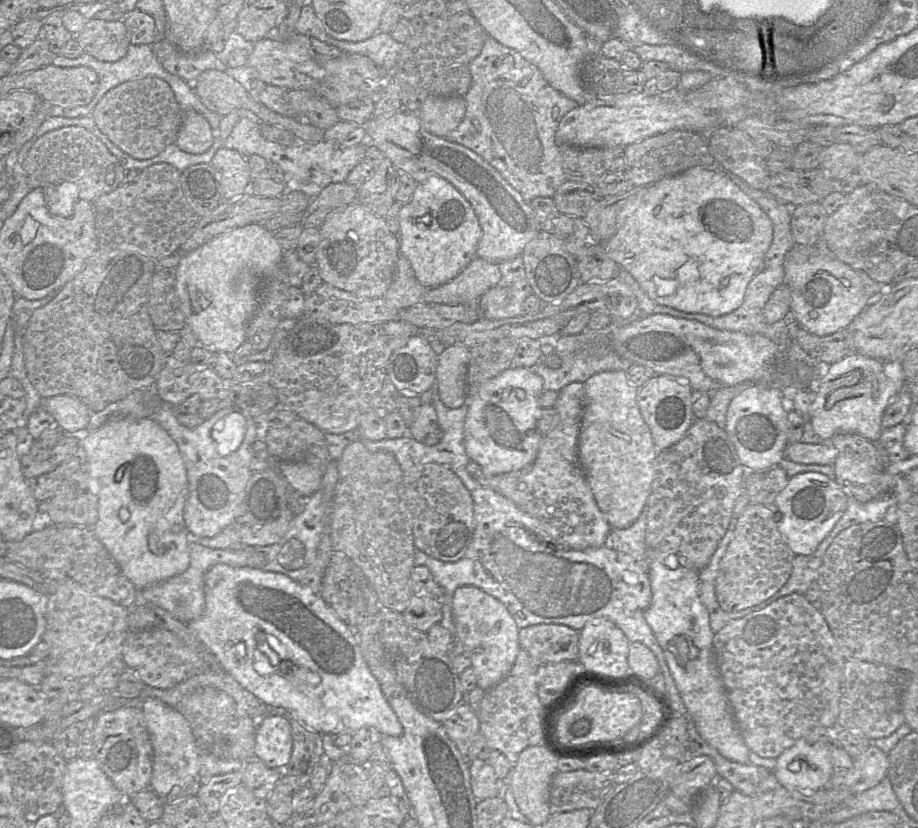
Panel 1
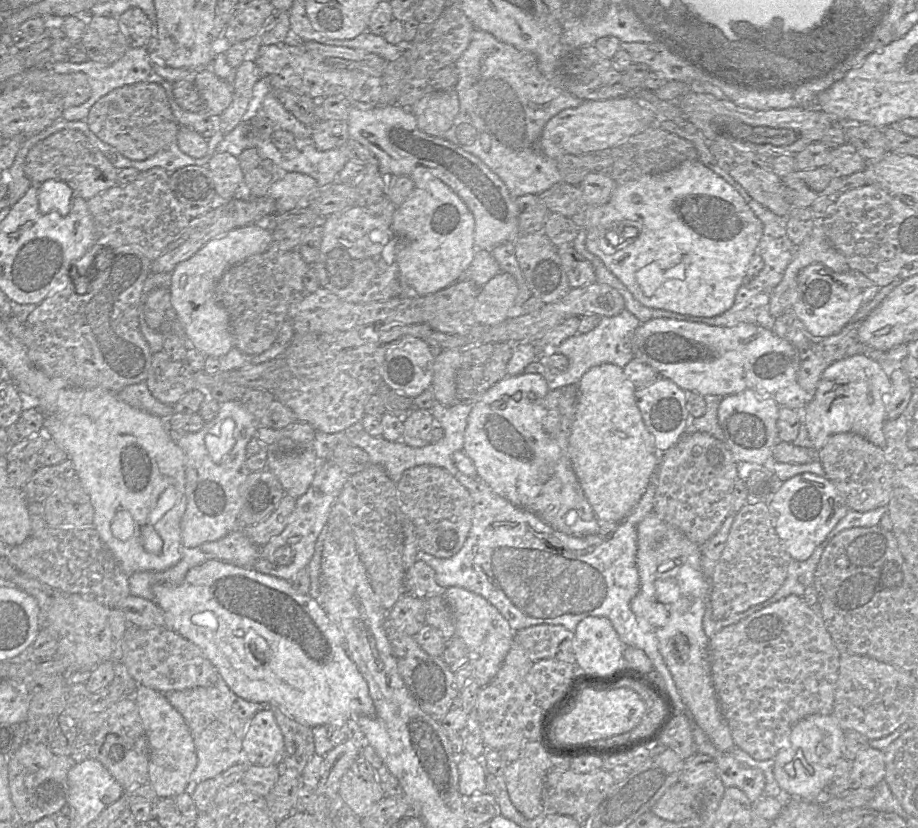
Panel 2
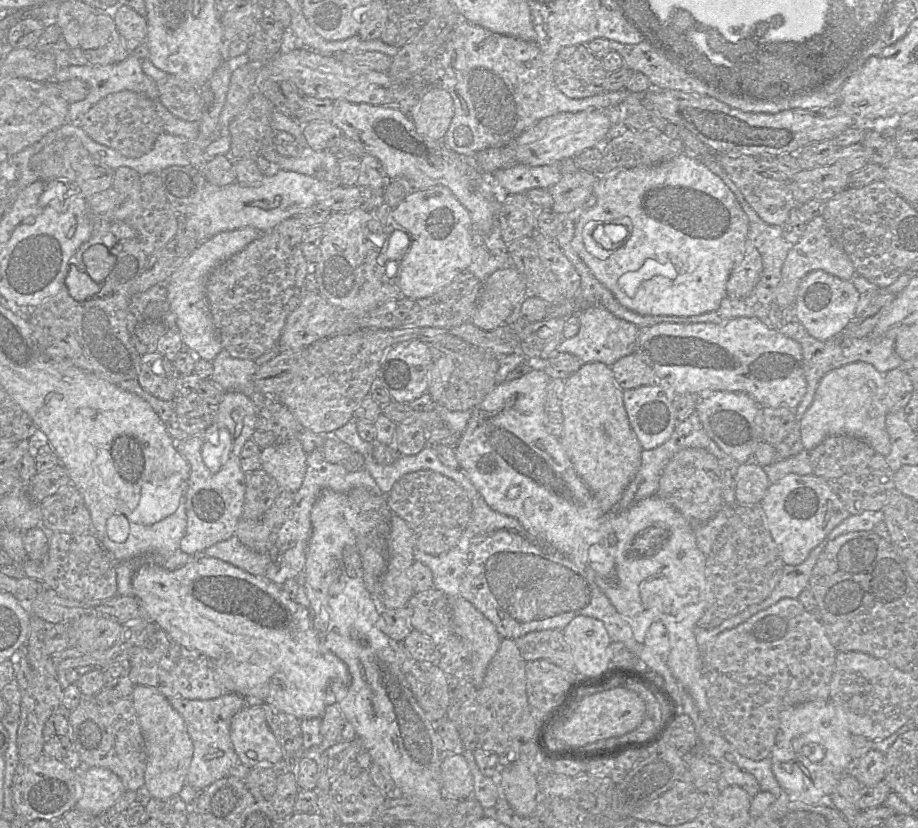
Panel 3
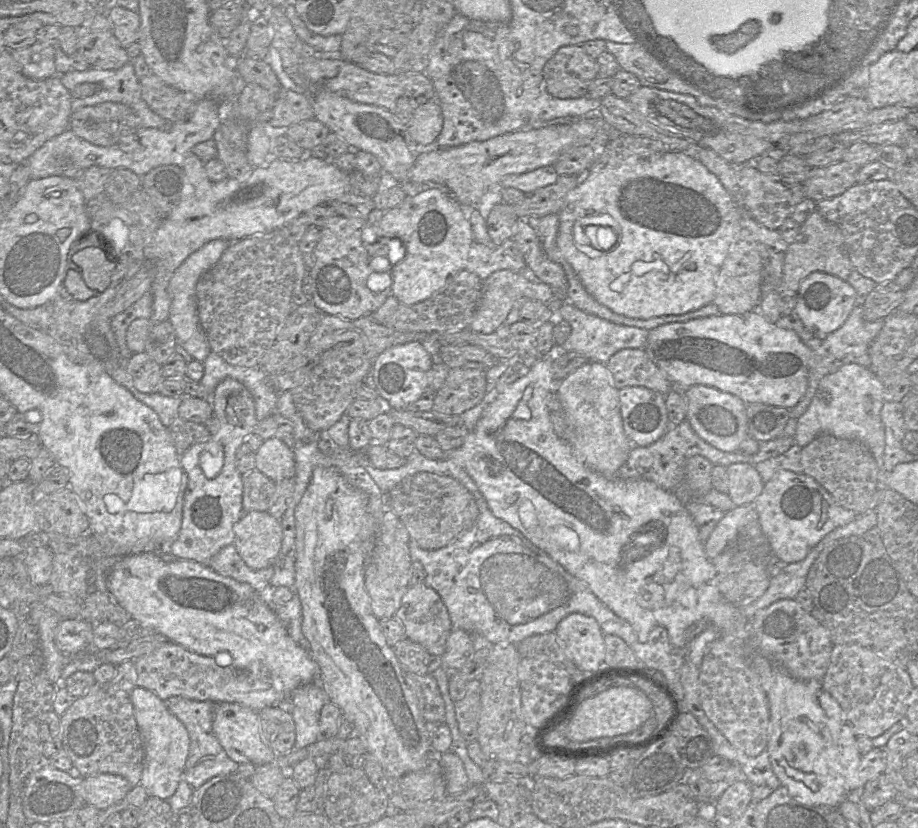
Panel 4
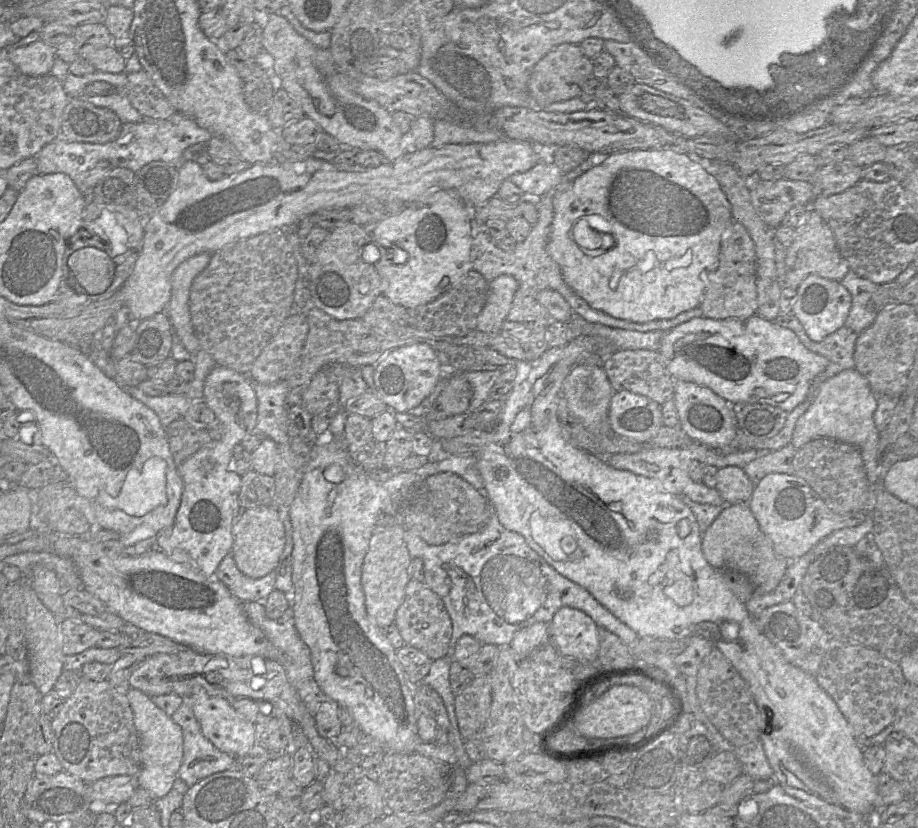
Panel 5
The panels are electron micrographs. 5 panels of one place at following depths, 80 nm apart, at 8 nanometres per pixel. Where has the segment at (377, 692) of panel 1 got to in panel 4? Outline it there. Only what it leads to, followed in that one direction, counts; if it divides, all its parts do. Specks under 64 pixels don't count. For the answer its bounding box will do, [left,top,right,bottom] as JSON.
[108,553,319,712]

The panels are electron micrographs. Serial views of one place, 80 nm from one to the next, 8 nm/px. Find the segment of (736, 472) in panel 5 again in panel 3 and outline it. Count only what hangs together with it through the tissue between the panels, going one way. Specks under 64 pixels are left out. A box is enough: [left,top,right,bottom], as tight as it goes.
[734,462,770,505]

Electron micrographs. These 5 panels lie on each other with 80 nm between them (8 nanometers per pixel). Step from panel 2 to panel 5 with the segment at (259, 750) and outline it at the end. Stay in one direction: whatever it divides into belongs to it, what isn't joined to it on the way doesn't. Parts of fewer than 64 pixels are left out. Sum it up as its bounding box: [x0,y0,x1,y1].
[183,686,256,759]

